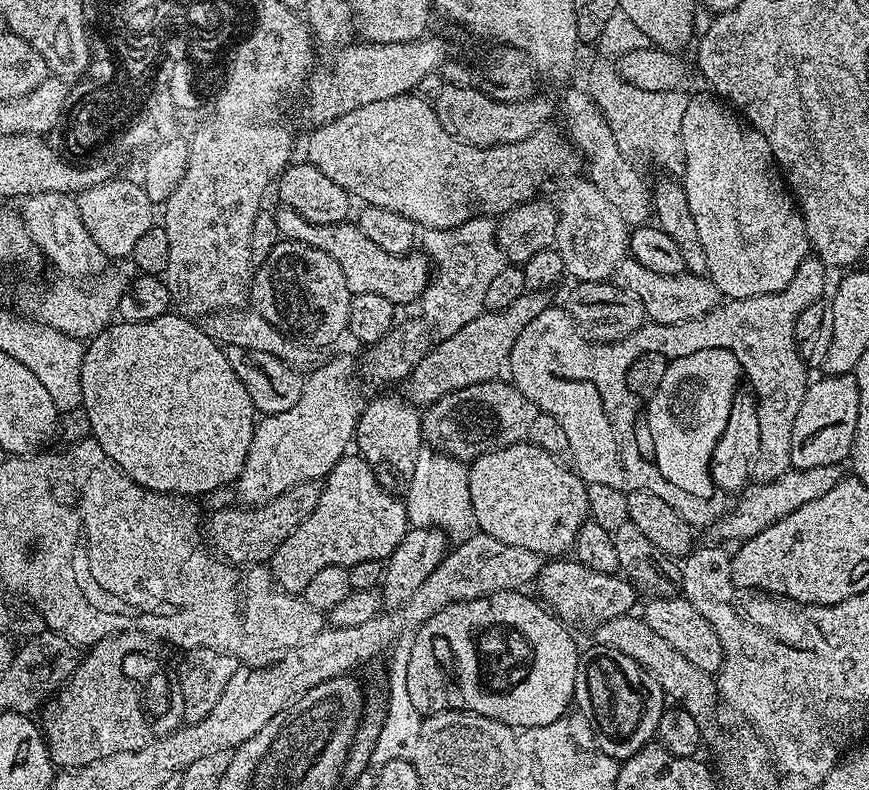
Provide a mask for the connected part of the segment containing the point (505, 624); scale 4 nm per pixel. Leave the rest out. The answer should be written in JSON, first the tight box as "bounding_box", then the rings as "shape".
{"bounding_box":[406,590,580,730],"shape":[[[520,590],[495,592],[476,600],[454,601],[453,604],[438,610],[425,624],[421,625],[416,632],[416,641],[410,654],[409,669],[406,670],[406,685],[414,709],[420,712],[422,717],[430,716],[433,712],[450,712],[453,710],[477,712],[486,718],[494,718],[498,722],[508,724],[514,730],[523,730],[534,726],[546,726],[557,720],[559,716],[565,715],[573,707],[576,694],[574,678],[578,674],[578,662],[580,661],[578,647],[576,648],[571,634],[567,632],[569,629],[543,603],[534,598],[531,600],[530,597],[523,596],[524,594]]]}

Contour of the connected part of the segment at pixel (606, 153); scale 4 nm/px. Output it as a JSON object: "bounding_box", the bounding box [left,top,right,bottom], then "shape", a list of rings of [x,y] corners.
{"bounding_box":[560,88,654,226],"shape":[[[572,88],[564,96],[560,108],[564,111],[564,120],[568,123],[567,139],[584,155],[584,164],[588,167],[586,179],[602,190],[607,201],[621,215],[627,226],[644,226],[649,223],[654,212],[654,202],[650,197],[650,188],[644,185],[640,172],[631,164],[629,157],[620,151],[618,142],[604,117],[604,111],[596,104],[591,91],[583,92]]]}

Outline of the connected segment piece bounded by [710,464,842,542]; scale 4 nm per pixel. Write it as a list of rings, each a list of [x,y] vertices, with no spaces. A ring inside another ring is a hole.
[[[839,464],[830,466],[814,466],[813,468],[789,468],[778,478],[766,480],[757,483],[757,488],[749,487],[747,491],[739,497],[740,502],[736,508],[729,507],[724,515],[711,525],[713,541],[724,542],[720,540],[736,540],[743,542],[762,534],[770,524],[786,518],[798,506],[806,506],[806,502],[814,502],[814,498],[822,498],[826,490],[830,490],[842,478],[842,468]]]

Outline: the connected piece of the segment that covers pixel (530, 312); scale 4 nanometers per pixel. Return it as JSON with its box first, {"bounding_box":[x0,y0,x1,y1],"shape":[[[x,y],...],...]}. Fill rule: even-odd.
{"bounding_box":[403,290,553,406],"shape":[[[525,290],[521,296],[514,298],[510,306],[497,312],[485,310],[478,318],[474,318],[474,322],[466,322],[466,326],[458,330],[458,334],[443,337],[433,348],[431,345],[412,365],[403,385],[403,395],[417,406],[427,406],[454,390],[497,379],[505,371],[508,354],[518,334],[530,322],[534,322],[534,318],[538,318],[542,310],[553,307],[552,294],[548,290]]]}

